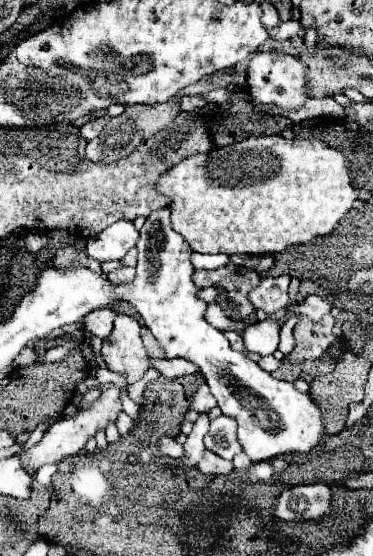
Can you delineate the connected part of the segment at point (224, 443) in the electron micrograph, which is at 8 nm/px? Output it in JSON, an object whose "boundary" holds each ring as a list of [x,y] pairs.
{"boundary":[[[226,416],[212,420],[210,432],[206,434],[204,444],[214,454],[218,454],[226,460],[232,460],[242,450],[242,446],[238,446],[238,440],[236,440],[236,422]]]}

